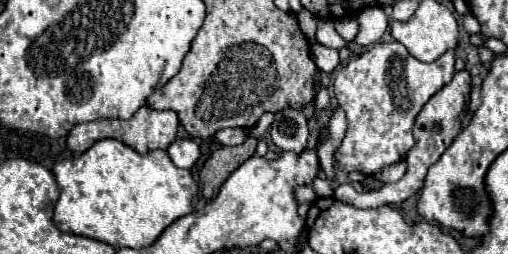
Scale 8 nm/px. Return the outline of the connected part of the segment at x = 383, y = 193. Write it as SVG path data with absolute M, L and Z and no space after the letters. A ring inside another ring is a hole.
M457 71L441 91L437 91L421 109L421 113L415 119L413 125L413 135L415 135L415 147L409 151L405 157L407 161L407 173L401 181L393 185L383 185L379 191L369 191L369 193L357 193L351 185L339 185L333 193L337 201L343 201L347 205L353 205L357 209L377 209L381 205L391 205L391 203L403 203L407 197L415 195L425 181L427 169L443 155L443 151L453 143L453 139L459 135L463 129L463 119L467 113L467 103L469 103L469 91L471 91L471 77L467 71Z

